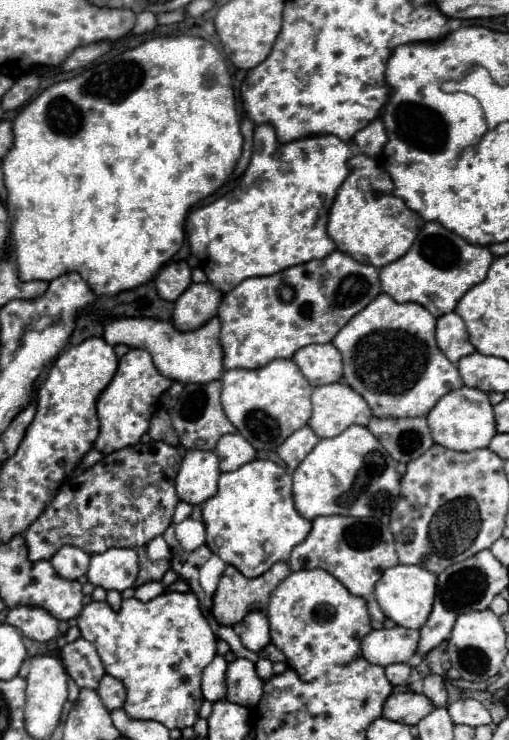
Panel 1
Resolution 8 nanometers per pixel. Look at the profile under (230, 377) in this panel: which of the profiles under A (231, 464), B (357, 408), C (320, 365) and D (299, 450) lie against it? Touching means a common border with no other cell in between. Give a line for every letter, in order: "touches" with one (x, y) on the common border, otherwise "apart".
A: touches (247, 441)
B: touches (311, 405)
C: touches (301, 372)
D: touches (291, 434)

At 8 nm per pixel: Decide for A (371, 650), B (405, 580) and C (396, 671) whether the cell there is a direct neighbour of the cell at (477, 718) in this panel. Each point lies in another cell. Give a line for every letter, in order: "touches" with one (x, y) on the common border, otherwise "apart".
A: apart
B: apart
C: apart

